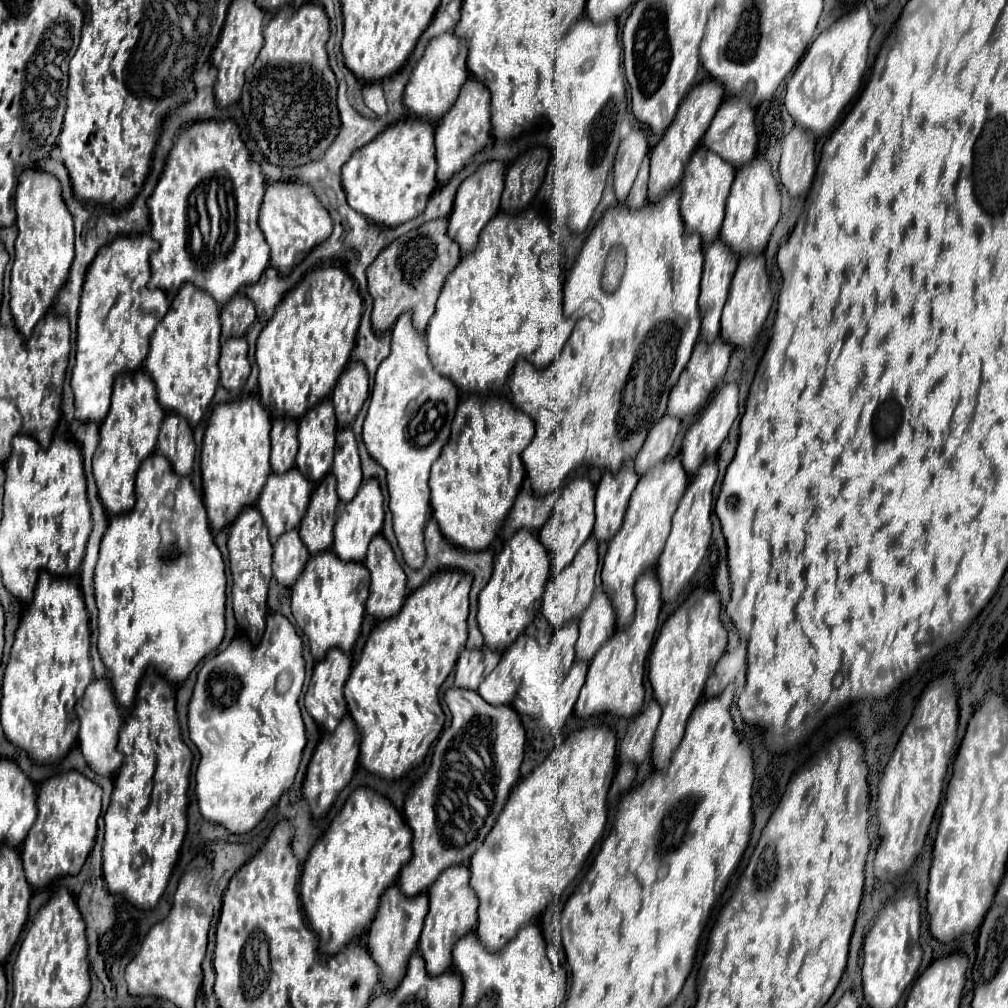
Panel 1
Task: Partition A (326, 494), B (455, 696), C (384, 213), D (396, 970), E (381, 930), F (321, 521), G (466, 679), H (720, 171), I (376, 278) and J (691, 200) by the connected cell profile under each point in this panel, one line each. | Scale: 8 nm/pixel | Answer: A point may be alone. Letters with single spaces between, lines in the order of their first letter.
A F
B
C
D E
G
H J
I

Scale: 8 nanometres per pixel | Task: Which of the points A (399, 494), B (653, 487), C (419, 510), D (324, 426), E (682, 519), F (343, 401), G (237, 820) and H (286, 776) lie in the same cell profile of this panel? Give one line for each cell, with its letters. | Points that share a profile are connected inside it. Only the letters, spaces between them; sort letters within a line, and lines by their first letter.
A C
B
D
E
F
G H

